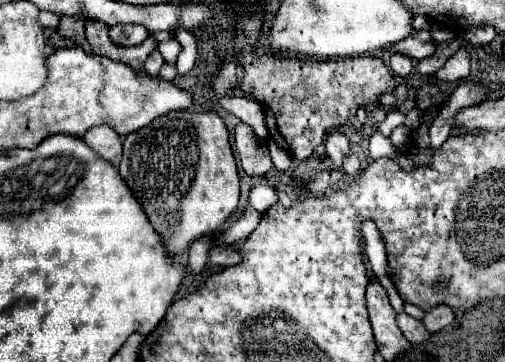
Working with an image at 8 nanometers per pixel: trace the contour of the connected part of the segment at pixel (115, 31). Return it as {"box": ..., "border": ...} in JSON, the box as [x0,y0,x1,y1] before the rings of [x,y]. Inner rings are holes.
{"box":[109,25,149,47],"border":[[[115,25],[109,29],[109,37],[119,47],[133,47],[141,45],[149,37],[149,31],[139,25]]]}

